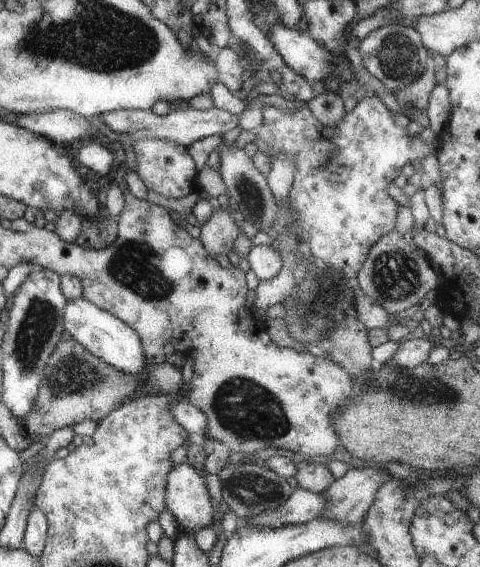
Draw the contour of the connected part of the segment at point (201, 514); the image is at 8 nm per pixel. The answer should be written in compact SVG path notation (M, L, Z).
M174 464L167 473L165 481L165 507L173 515L177 523L177 530L194 534L201 527L211 526L213 523L213 505L207 492L205 479L189 464Z

